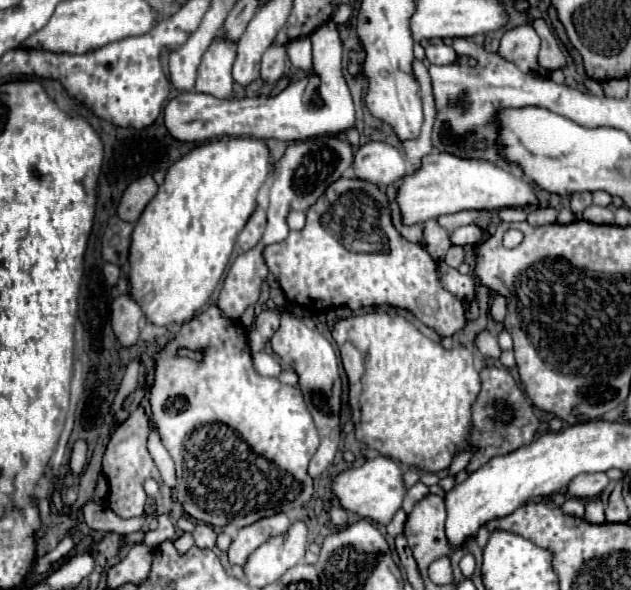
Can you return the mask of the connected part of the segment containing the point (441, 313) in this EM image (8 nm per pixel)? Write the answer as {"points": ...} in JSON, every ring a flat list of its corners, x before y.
{"points":[[339,179,327,187,327,191,307,209,307,225,301,231,291,231,281,243,267,245,263,249,263,259,269,271,281,283,285,297,291,303,303,305,307,309,325,311,329,307,369,307,369,305,393,305,411,311,421,323,435,329,437,333,449,337,463,329,465,303,453,297,441,287,437,277,437,263,429,257,423,245,405,241,397,229,391,225,387,195,371,183,359,179]]}

